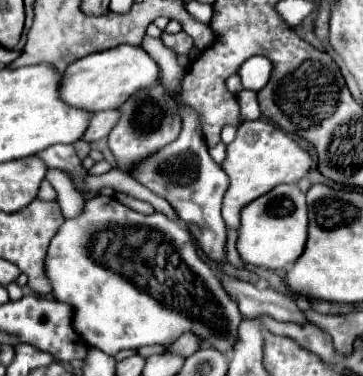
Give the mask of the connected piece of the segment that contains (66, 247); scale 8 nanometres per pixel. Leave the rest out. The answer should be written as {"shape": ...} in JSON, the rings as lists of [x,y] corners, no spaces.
{"shape":[[[96,195],[86,201],[82,215],[64,221],[50,243],[46,275],[52,283],[52,295],[74,307],[74,329],[88,345],[106,355],[142,345],[174,343],[186,331],[204,337],[208,345],[226,353],[232,349],[242,321],[238,305],[222,289],[212,267],[198,257],[192,237],[180,221],[172,221],[160,213],[142,215],[114,197]]]}

